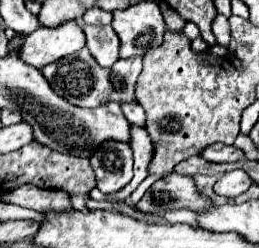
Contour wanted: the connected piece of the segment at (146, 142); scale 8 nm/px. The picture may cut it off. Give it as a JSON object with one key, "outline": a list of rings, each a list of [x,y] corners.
{"outline":[[[131,126],[131,130],[133,130],[131,148],[133,148],[133,154],[135,154],[135,176],[133,176],[133,180],[131,180],[121,192],[111,194],[111,196],[101,194],[97,188],[93,188],[93,190],[89,192],[93,200],[121,200],[121,202],[125,202],[125,200],[133,194],[133,190],[147,178],[147,164],[151,162],[153,142],[151,142],[151,136],[147,134],[147,130],[135,128],[135,126]]]}

